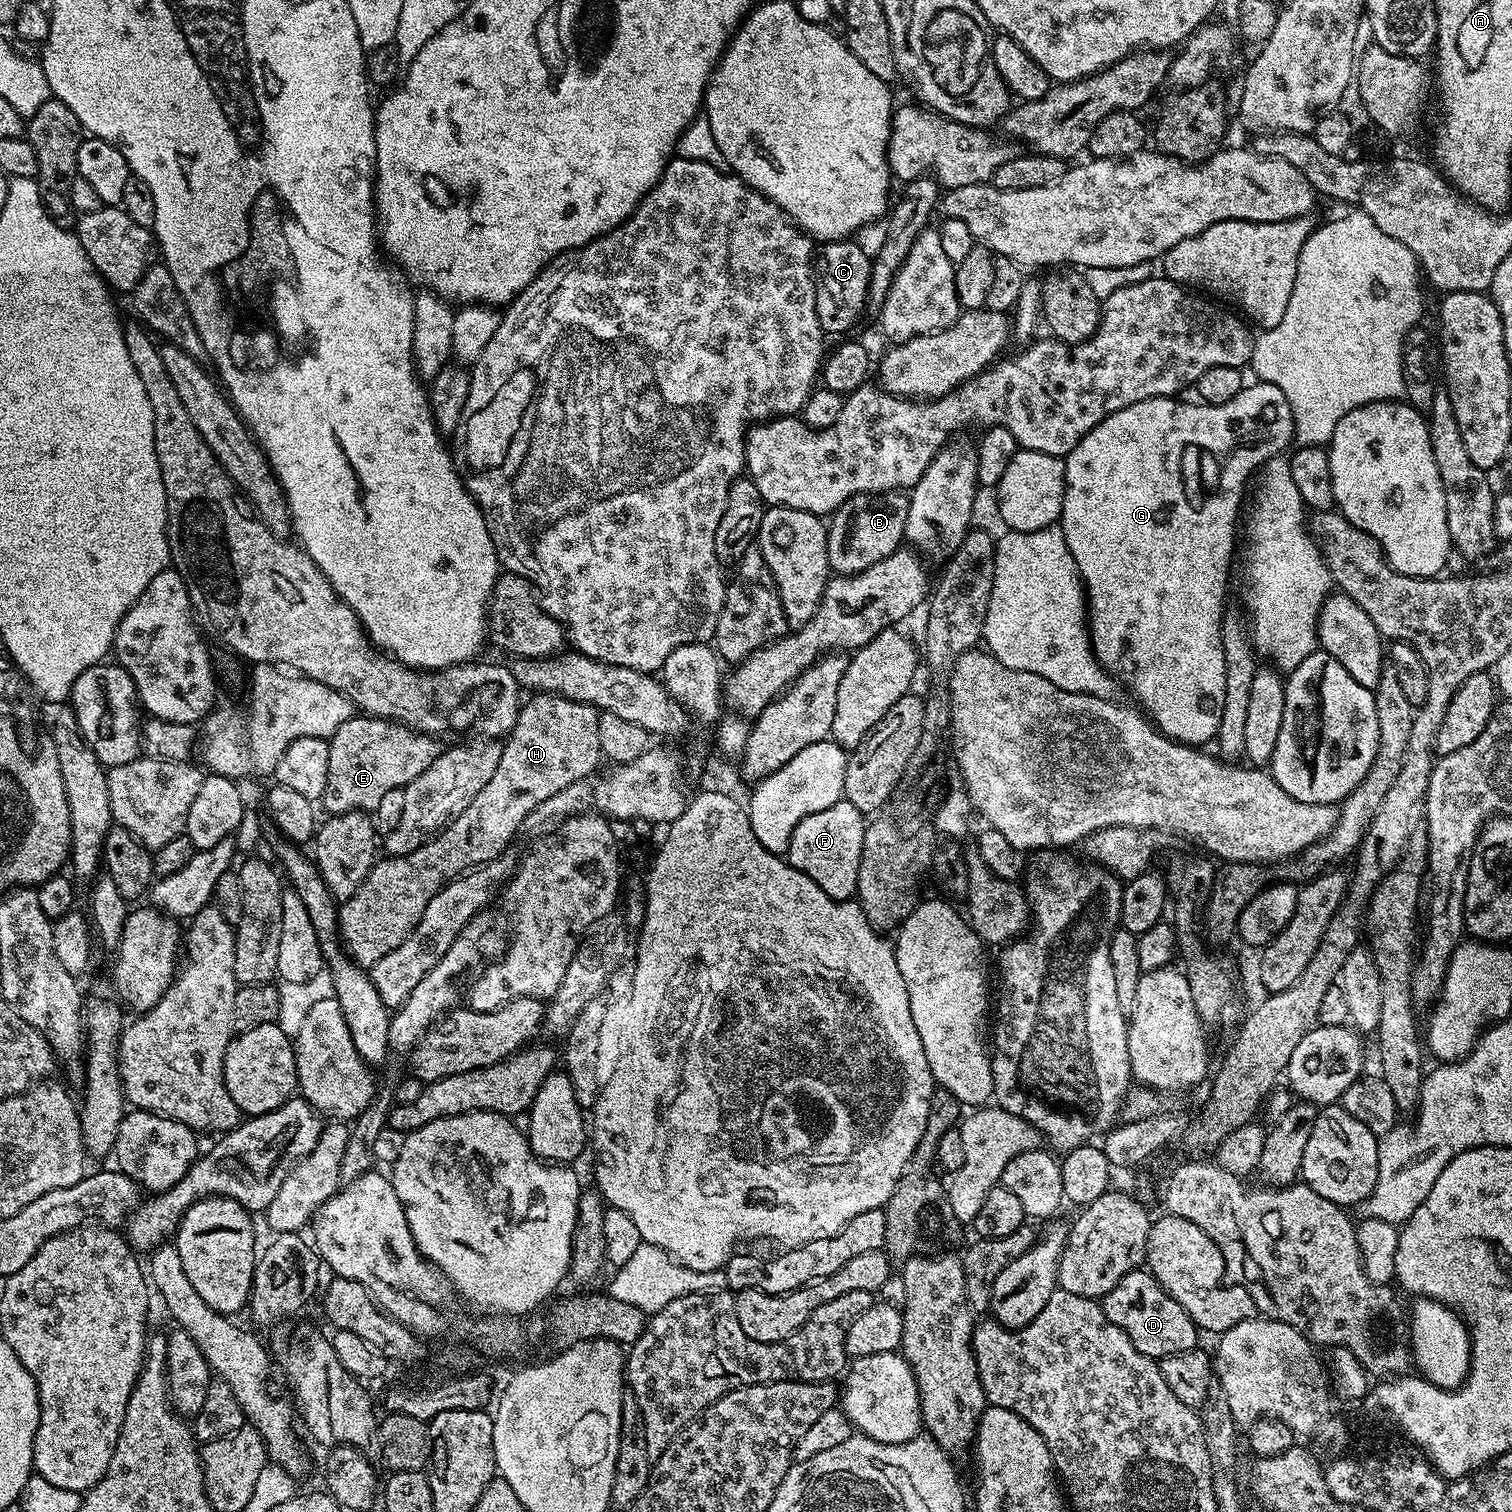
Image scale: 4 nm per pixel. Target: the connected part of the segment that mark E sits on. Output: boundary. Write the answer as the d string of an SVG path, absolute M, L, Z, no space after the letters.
M353 714L328 740L330 766L326 766L326 790L322 797L325 813L333 816L343 812L375 813L386 790L407 788L430 762L440 757L442 744L436 740L439 739L435 735L415 732L398 720Z

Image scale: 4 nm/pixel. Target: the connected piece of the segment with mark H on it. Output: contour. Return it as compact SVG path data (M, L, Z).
M552 692L529 695L521 703L515 726L503 741L504 749L498 770L494 770L490 782L486 782L486 786L478 790L478 798L474 798L474 802L470 802L470 806L466 806L466 810L462 810L462 814L458 814L447 828L418 846L418 850L405 856L385 855L377 859L356 893L339 905L338 931L348 955L361 966L371 966L390 954L418 926L430 900L448 883L507 853L510 848L508 843L515 838L516 831L525 827L527 816L536 807L541 806L546 798L553 797L558 790L566 790L566 786L587 781L587 776L602 761L598 742L599 717L598 709L582 700L556 696Z

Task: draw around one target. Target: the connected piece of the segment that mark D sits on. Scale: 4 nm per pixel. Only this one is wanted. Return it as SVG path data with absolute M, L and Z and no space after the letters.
M1137 1270L1122 1277L1118 1286L1102 1297L1102 1307L1106 1318L1125 1332L1142 1354L1163 1358L1197 1347L1196 1323L1147 1270Z

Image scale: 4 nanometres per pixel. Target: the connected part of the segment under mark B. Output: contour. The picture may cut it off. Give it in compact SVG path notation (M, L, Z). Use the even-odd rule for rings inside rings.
M863 492L831 513L828 526L828 566L833 573L853 576L894 554L905 543L908 492Z

